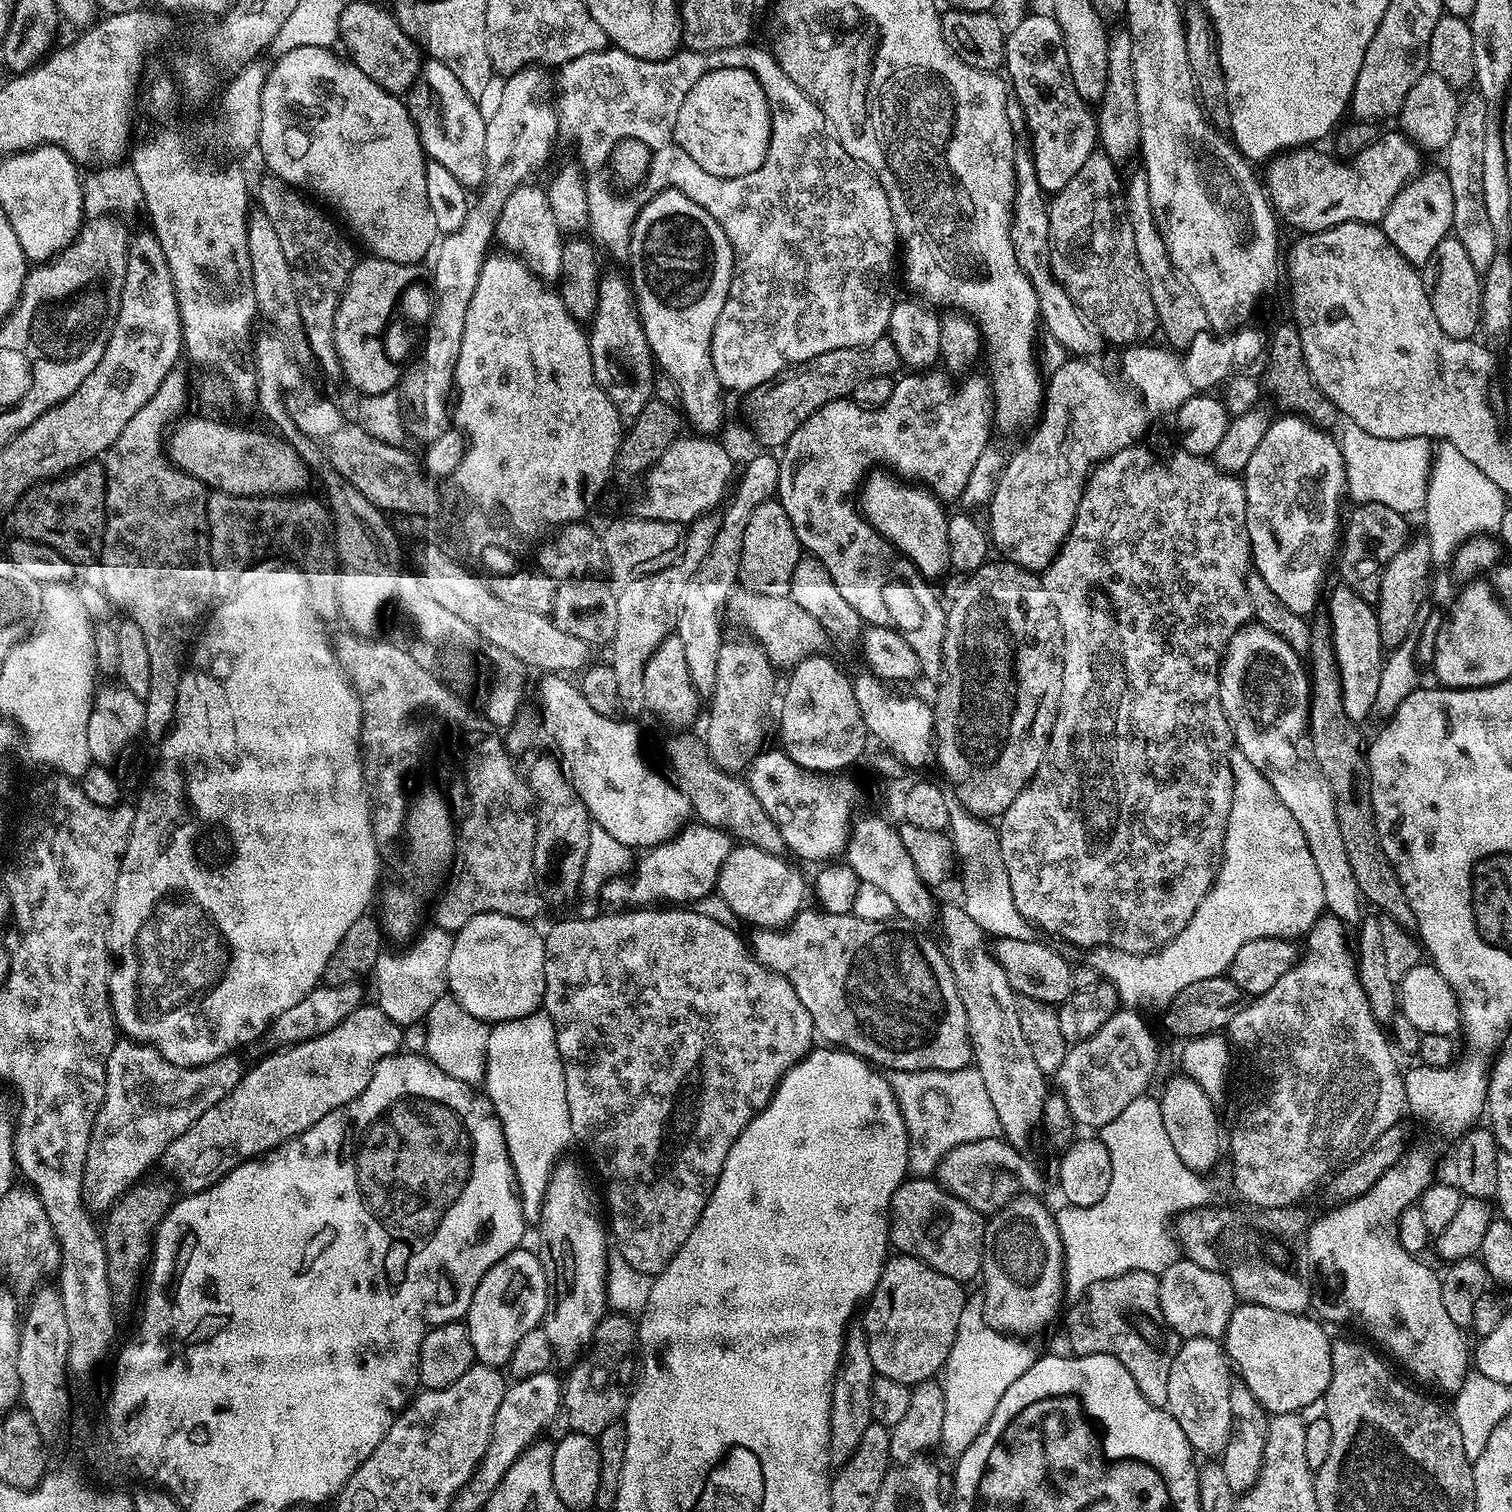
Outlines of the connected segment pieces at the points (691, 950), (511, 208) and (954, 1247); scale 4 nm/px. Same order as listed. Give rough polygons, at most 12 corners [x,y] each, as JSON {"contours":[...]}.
{"contours":[[[688,906],[560,920],[546,990],[611,1239],[655,1277],[813,1051]],[[519,184],[496,219],[499,247],[559,281],[562,237],[547,191]],[[932,1178],[892,1199],[897,1253],[981,1275],[986,1220]]]}

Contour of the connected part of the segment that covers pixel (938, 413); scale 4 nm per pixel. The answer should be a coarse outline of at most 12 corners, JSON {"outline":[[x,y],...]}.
{"outline":[[916,370],[814,410],[780,505],[865,625],[944,674],[932,584],[854,503],[883,466],[959,501],[994,432],[987,375]]}

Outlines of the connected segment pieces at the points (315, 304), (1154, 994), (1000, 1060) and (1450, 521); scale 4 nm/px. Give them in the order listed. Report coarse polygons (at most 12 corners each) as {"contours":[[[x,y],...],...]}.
{"contours":[[[264,174],[254,200],[292,268],[303,343],[341,375],[334,314],[358,253],[323,207]],[[1235,761],[1224,859],[1186,930],[1087,949],[1125,1009],[1225,975],[1325,911],[1294,814]],[[963,903],[939,943],[1003,1139],[1032,1140],[1050,1094],[1006,970]],[[1437,443],[1422,509],[1435,565],[1499,529],[1502,490]]]}

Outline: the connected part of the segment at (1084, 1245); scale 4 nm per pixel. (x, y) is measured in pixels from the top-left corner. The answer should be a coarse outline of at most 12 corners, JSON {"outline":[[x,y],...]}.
{"outline":[[1205,1175],[1109,1185],[1055,1213],[1064,1291],[1178,1259],[1172,1215],[1211,1205]]}

